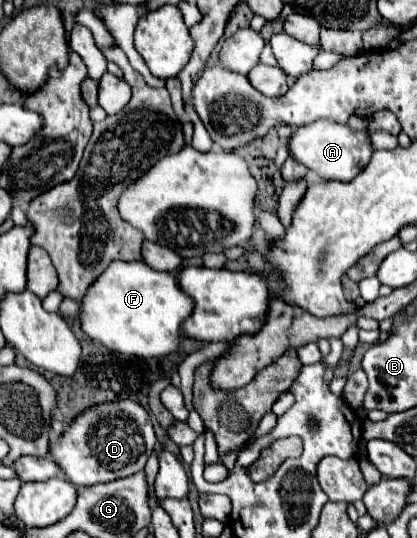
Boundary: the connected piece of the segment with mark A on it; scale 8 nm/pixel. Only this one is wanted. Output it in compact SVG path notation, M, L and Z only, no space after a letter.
M314 121L310 125L300 127L292 139L290 139L290 151L292 155L306 165L308 169L316 171L324 179L336 179L336 181L350 181L366 167L366 163L372 157L372 143L368 139L368 131L354 131L350 125L340 125L334 121Z

